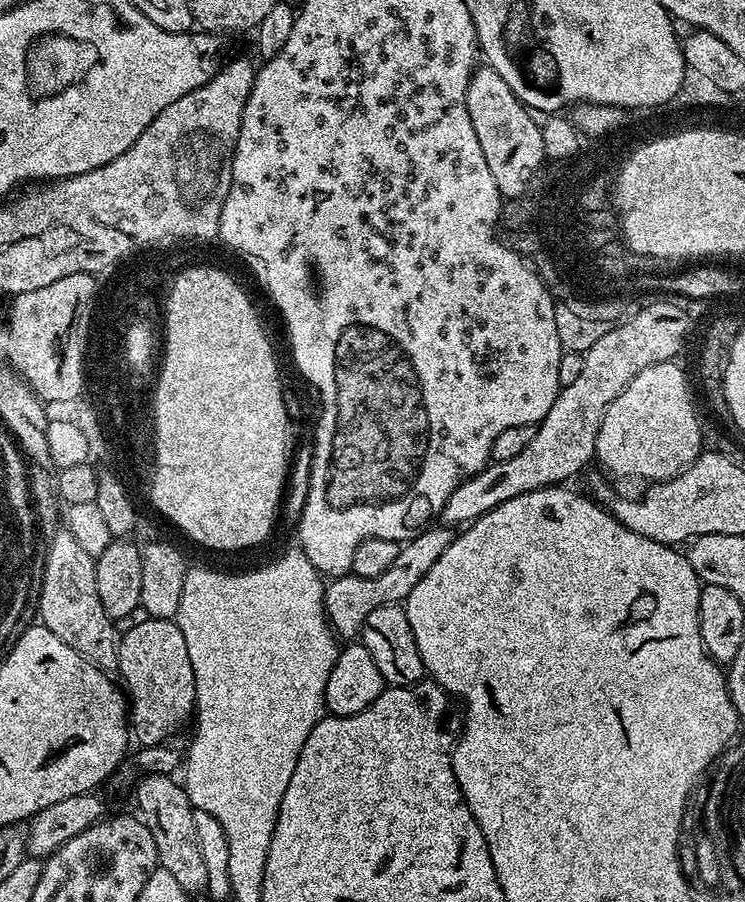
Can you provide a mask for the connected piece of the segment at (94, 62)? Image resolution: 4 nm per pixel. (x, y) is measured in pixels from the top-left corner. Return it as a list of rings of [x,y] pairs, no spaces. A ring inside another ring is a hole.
[[[52,28],[52,32],[36,32],[36,36],[29,40],[28,48],[24,48],[24,60],[20,60],[20,76],[24,76],[28,108],[32,108],[32,104],[44,104],[44,100],[56,100],[56,96],[64,96],[64,92],[88,84],[92,68],[100,68],[100,48],[96,48],[96,40],[84,40],[82,36],[72,36],[72,32],[60,32],[60,28]]]

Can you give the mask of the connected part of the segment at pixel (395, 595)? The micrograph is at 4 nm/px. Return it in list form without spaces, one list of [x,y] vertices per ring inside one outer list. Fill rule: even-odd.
[[[429,526],[423,532],[416,534],[411,540],[401,547],[398,558],[385,572],[374,578],[362,578],[361,576],[337,576],[327,581],[324,590],[324,612],[328,616],[328,622],[332,625],[335,635],[343,638],[356,638],[360,635],[360,629],[364,626],[366,614],[383,604],[400,604],[407,601],[410,590],[422,582],[422,578],[446,554],[446,546],[454,538],[454,532],[448,526]]]

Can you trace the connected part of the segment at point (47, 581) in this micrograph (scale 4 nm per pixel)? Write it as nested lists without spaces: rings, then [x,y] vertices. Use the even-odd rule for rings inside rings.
[[[62,530],[57,534],[55,544],[46,556],[44,580],[41,583],[41,596],[39,604],[39,623],[49,628],[70,650],[78,650],[82,658],[86,658],[94,666],[98,666],[109,674],[117,671],[116,649],[118,647],[118,633],[111,616],[106,614],[102,606],[102,598],[98,598],[98,586],[96,585],[96,557],[86,554],[82,546],[74,539],[74,534]]]

